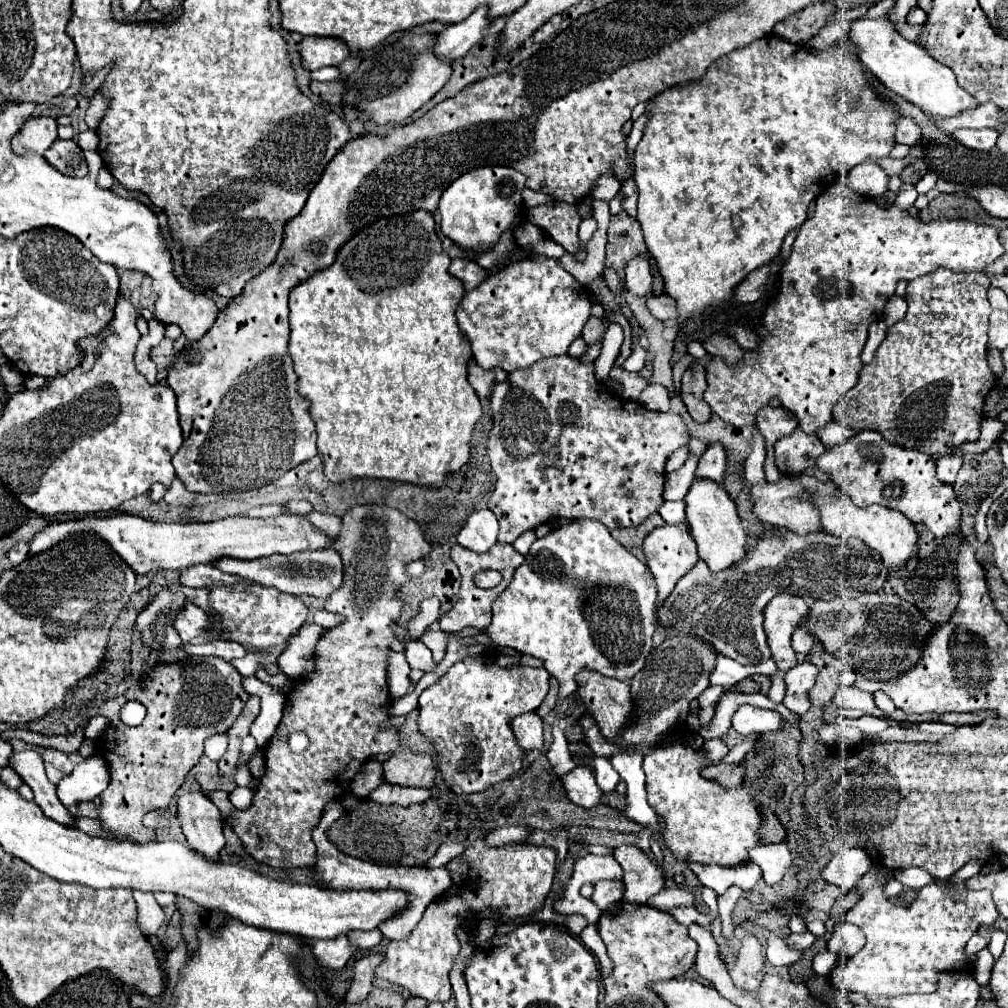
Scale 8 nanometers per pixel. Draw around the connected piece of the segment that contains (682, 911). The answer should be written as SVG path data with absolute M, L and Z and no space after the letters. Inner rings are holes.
M675 907L675 909L669 909L667 913L673 915L681 925L691 925L691 923L709 925L711 923L711 915L701 915L695 907Z

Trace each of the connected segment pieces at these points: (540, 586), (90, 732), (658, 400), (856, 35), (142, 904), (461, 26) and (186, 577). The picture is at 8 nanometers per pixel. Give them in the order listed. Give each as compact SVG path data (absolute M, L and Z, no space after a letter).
M577 519L569 525L553 529L549 535L531 545L525 561L515 569L515 577L493 603L493 621L485 633L499 647L511 647L543 661L549 675L559 681L556 712L563 700L575 693L575 675L579 669L591 669L617 681L629 681L643 669L643 663L653 647L651 637L655 631L657 589L649 567L625 549L641 547L643 537L647 535L647 529L641 527L643 523L609 533L609 529L597 521Z
M95 715L95 717L91 717L89 725L85 727L85 737L95 741L95 739L99 739L99 735L103 735L103 731L107 731L107 719L103 719L103 715Z
M649 383L649 385L643 389L643 393L639 395L639 401L641 401L643 405L647 405L649 409L653 409L653 411L669 411L669 401L671 401L671 397L669 397L669 391L667 391L663 385L653 385L653 383Z
M887 17L857 19L849 23L847 37L859 49L859 59L881 79L881 83L893 93L909 99L921 111L935 117L953 117L961 111L977 107L975 99L957 85L955 73L949 67L937 63L927 55L923 47L901 37Z
M133 891L133 897L137 901L137 911L139 911L139 917L137 917L137 923L141 927L141 931L145 935L155 935L157 929L163 925L163 909L159 907L159 903L155 901L155 897L151 893L139 893L139 891Z
M477 7L465 21L445 27L435 37L435 55L447 61L455 61L485 37L485 29L491 25L487 19L487 7Z
M195 565L179 571L179 583L185 587L211 587L211 585L233 585L239 577L219 571L215 565Z

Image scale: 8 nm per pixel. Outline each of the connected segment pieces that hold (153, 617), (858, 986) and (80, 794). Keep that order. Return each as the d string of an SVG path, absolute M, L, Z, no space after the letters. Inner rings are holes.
M161 587L153 603L143 613L139 613L135 621L135 631L141 633L141 641L147 649L169 651L183 647L179 635L173 629L173 621L181 611L183 601L183 595L173 593L167 587Z
M873 865L858 881L855 889L861 890L863 897L845 917L845 921L855 921L855 925L863 931L865 945L853 957L839 957L839 963L831 973L833 989L841 993L851 991L861 995L877 993L895 997L935 991L943 971L971 973L975 955L965 955L965 945L979 927L993 925L999 917L991 893L967 891L957 899L949 895L945 887L927 885L911 905L891 905L891 901L883 895L890 878L876 871Z
M93 755L79 763L71 775L57 785L57 795L69 813L77 813L81 801L93 801L109 783L107 763Z

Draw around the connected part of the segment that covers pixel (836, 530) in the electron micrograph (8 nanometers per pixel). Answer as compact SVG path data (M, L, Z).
M799 475L797 477L807 491L811 491L815 497L819 497L819 511L821 511L821 523L823 529L831 535L837 535L839 539L851 539L857 537L863 543L867 543L871 549L875 549L881 557L883 563L889 567L889 571L903 569L911 559L917 557L919 545L917 545L917 529L915 525L905 519L899 511L881 507L881 505L869 505L869 507L857 507L845 493L841 493L837 487L831 483L821 483L809 475Z

